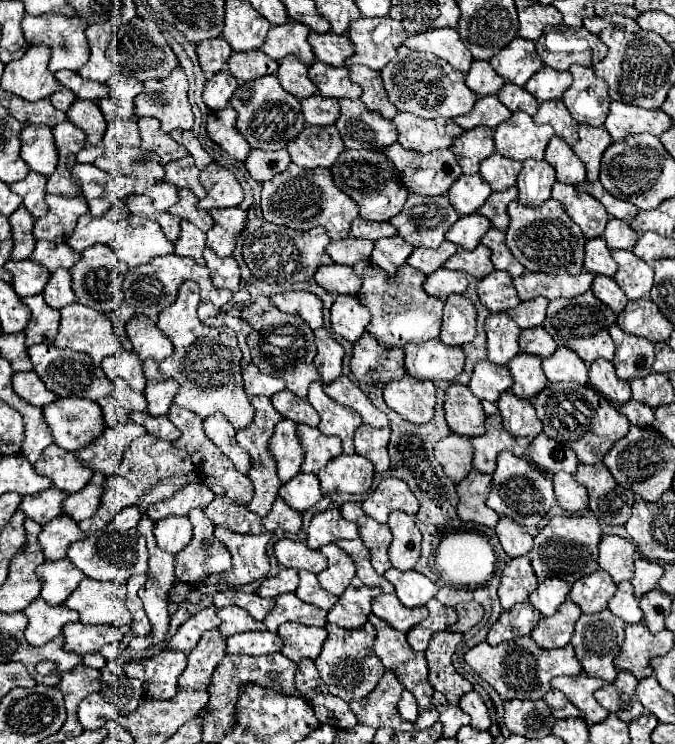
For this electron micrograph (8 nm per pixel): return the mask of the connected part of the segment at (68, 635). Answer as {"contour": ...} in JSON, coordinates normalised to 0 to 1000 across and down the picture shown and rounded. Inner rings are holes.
{"contour":[[[120,836],[99,839],[93,844],[93,874],[108,879],[141,879],[150,876],[153,868],[173,863],[182,849],[173,841],[153,839],[153,841],[123,841]]]}

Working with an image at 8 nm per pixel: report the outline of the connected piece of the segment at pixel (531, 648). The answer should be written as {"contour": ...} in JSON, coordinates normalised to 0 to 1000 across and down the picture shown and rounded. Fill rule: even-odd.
{"contour":[[[787,855],[763,858],[739,868],[724,868],[721,863],[707,866],[689,879],[689,890],[724,919],[730,922],[745,941],[799,941],[816,927],[816,914],[822,909],[858,909],[861,895],[852,884],[846,866],[822,874],[799,871]]]}

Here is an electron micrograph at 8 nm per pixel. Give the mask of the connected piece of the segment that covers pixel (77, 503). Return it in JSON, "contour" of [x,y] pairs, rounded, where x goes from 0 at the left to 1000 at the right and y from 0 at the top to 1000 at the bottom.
{"contour":[[[141,634],[135,648],[123,659],[117,659],[111,664],[102,664],[96,669],[96,675],[93,675],[93,691],[105,694],[111,702],[135,696],[141,691],[141,685],[147,683],[153,653],[156,653],[153,637]]]}

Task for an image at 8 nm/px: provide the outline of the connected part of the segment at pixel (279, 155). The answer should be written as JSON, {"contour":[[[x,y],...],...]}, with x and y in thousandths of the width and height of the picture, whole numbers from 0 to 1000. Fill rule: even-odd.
{"contour":[[[372,202],[363,226],[369,228],[372,239],[381,245],[401,242],[407,234],[419,231],[428,223],[431,212],[425,202],[410,202],[410,204],[390,204],[390,202]]]}

